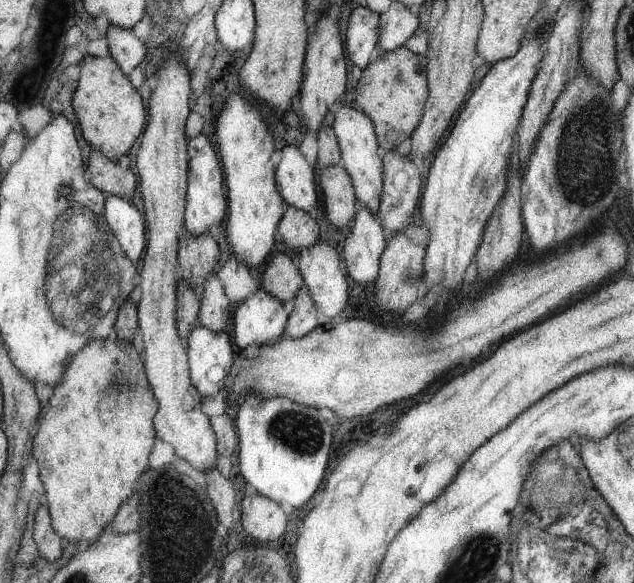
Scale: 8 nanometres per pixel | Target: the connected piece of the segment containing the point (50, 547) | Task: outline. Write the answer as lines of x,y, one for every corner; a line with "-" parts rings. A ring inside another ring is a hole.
40,505
36,511
33,541
35,541
39,553
47,561
53,562
61,558
64,550
61,547
61,536
54,530
50,509
47,506

